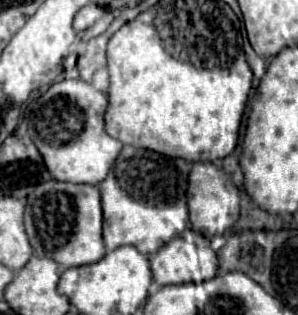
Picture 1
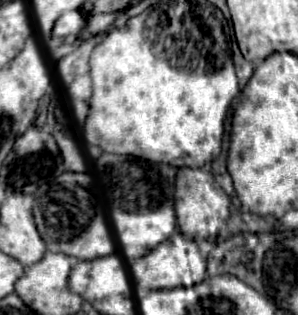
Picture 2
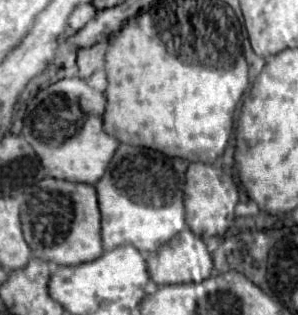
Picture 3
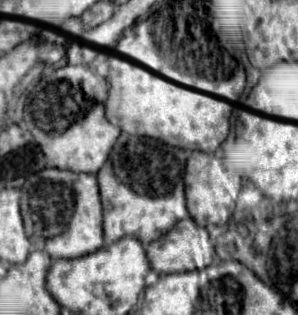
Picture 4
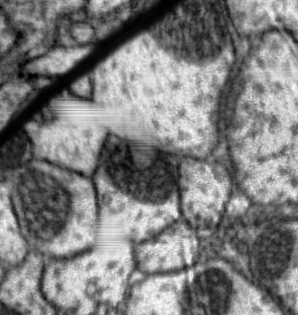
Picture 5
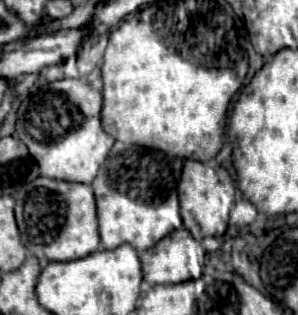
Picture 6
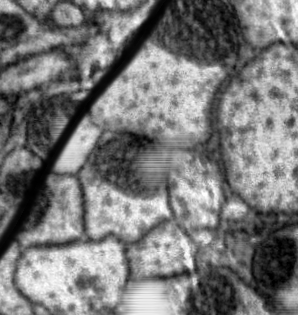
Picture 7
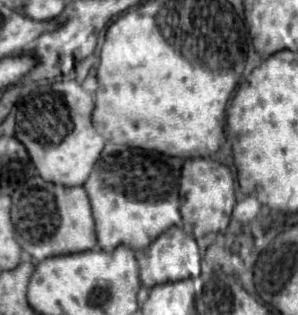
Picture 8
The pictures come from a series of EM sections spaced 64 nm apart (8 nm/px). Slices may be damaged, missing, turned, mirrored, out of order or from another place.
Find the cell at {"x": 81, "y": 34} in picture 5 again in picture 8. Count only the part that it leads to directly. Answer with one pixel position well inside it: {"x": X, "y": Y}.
{"x": 48, "y": 5}

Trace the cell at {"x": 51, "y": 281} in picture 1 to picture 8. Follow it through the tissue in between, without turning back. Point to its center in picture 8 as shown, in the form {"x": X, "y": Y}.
{"x": 7, "y": 304}

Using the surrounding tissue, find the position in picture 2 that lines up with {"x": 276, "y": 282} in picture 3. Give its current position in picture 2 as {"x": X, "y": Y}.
{"x": 270, "y": 284}

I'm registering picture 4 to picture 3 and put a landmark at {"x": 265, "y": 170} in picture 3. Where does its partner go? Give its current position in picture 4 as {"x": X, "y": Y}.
{"x": 269, "y": 157}

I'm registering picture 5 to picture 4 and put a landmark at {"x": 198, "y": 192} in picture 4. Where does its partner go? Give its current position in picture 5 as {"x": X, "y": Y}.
{"x": 193, "y": 195}

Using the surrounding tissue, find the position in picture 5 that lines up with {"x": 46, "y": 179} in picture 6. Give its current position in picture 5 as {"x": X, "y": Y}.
{"x": 39, "y": 161}

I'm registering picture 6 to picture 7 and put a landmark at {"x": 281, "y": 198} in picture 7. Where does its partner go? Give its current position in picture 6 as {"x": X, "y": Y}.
{"x": 290, "y": 200}

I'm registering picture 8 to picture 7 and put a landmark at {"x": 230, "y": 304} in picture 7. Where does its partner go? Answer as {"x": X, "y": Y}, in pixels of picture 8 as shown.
{"x": 231, "y": 310}

